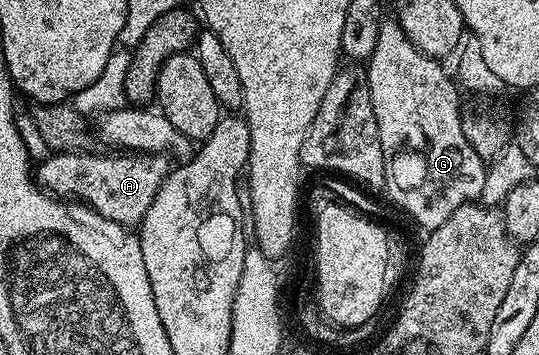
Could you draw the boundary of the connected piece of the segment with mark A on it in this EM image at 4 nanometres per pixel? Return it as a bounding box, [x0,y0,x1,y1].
[34,152,170,228]

